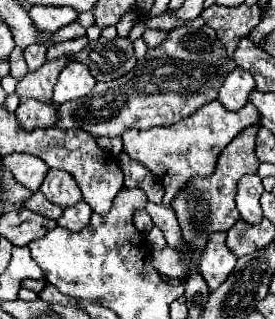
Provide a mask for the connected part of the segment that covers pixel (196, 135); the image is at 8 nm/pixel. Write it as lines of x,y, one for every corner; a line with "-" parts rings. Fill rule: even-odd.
213,100
199,110
195,110
191,116
179,120
171,126
159,126
149,130
127,130
123,134
123,152
129,154
129,158
145,164
157,178
161,178
165,186
163,204
171,208
173,198
195,178
207,178
215,172
217,158
221,150
237,136
243,128
253,126
259,122
257,108
247,102
241,110
229,112
223,108
221,102

